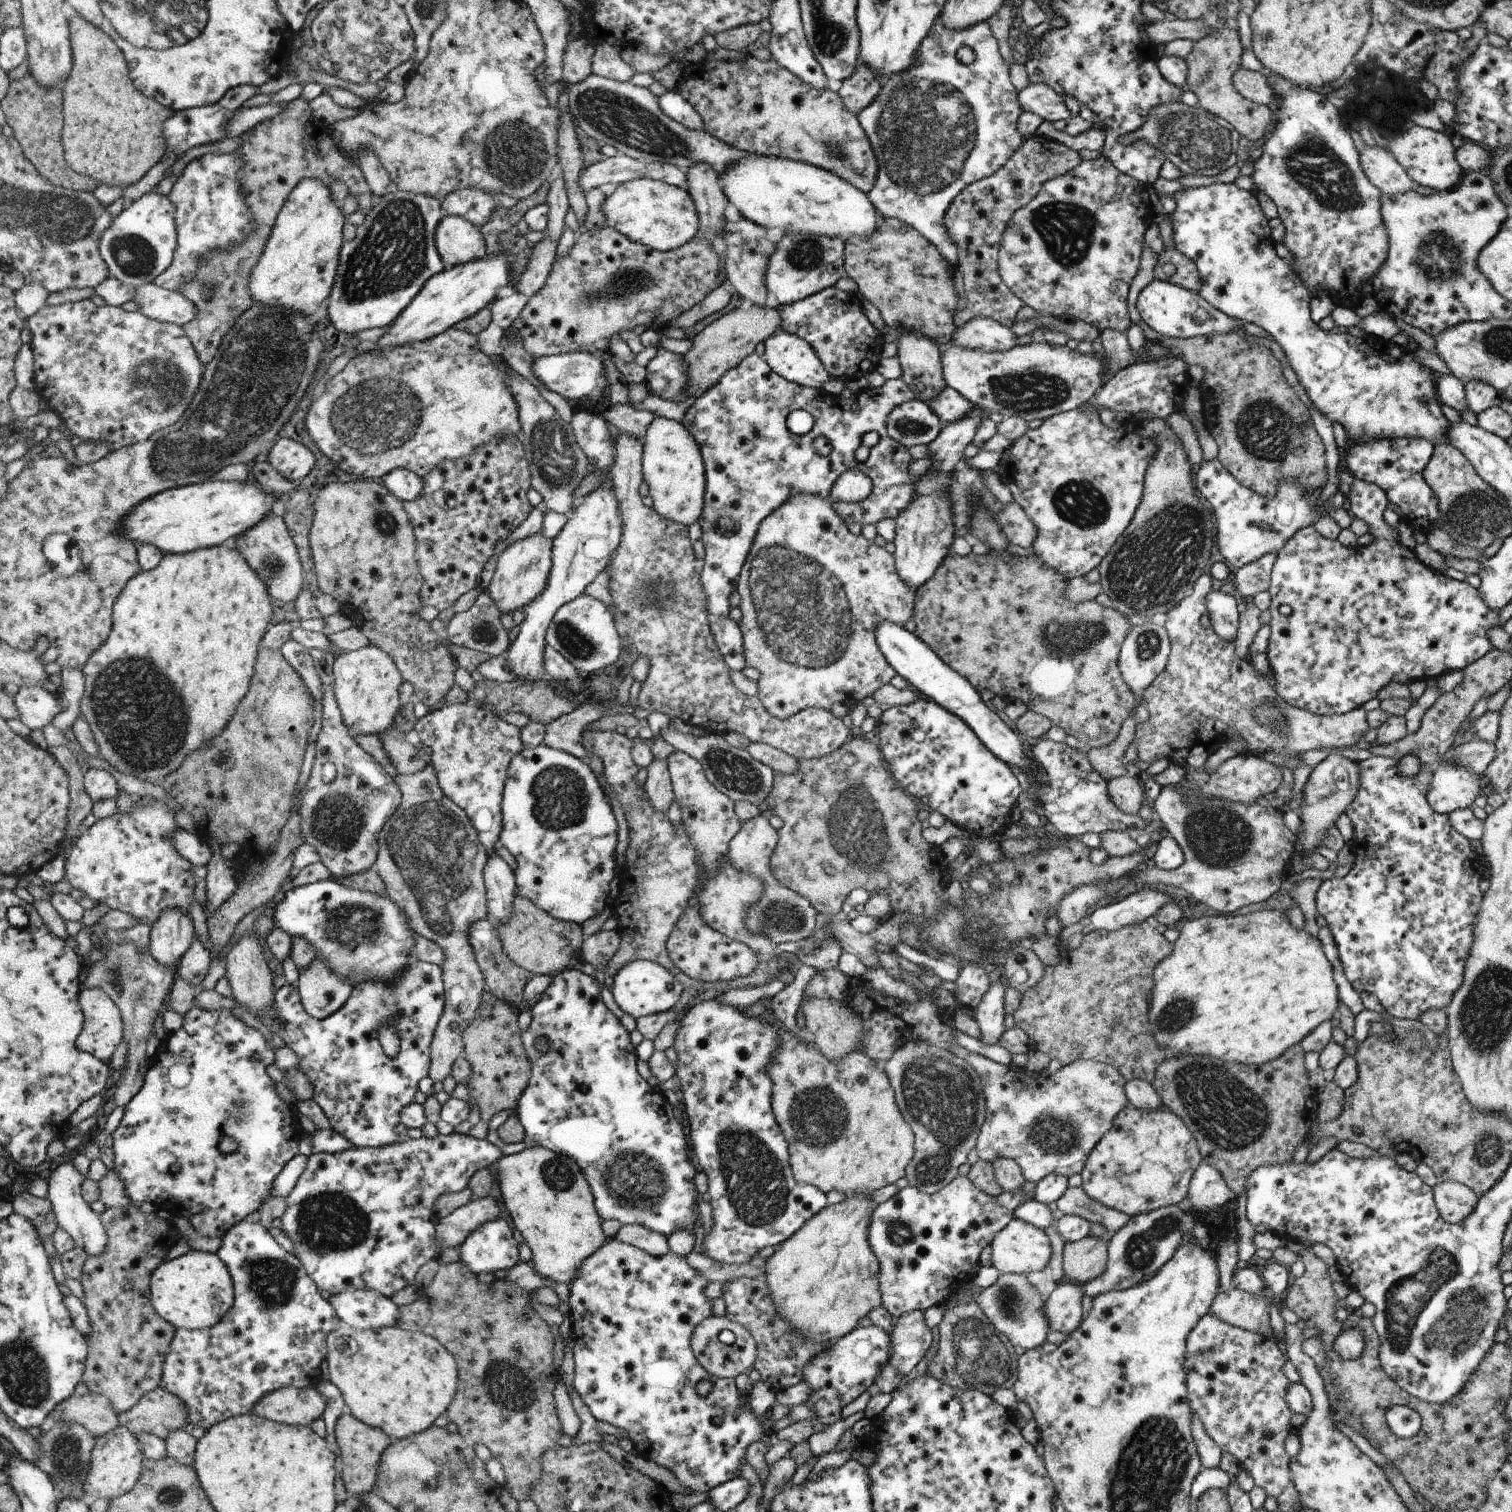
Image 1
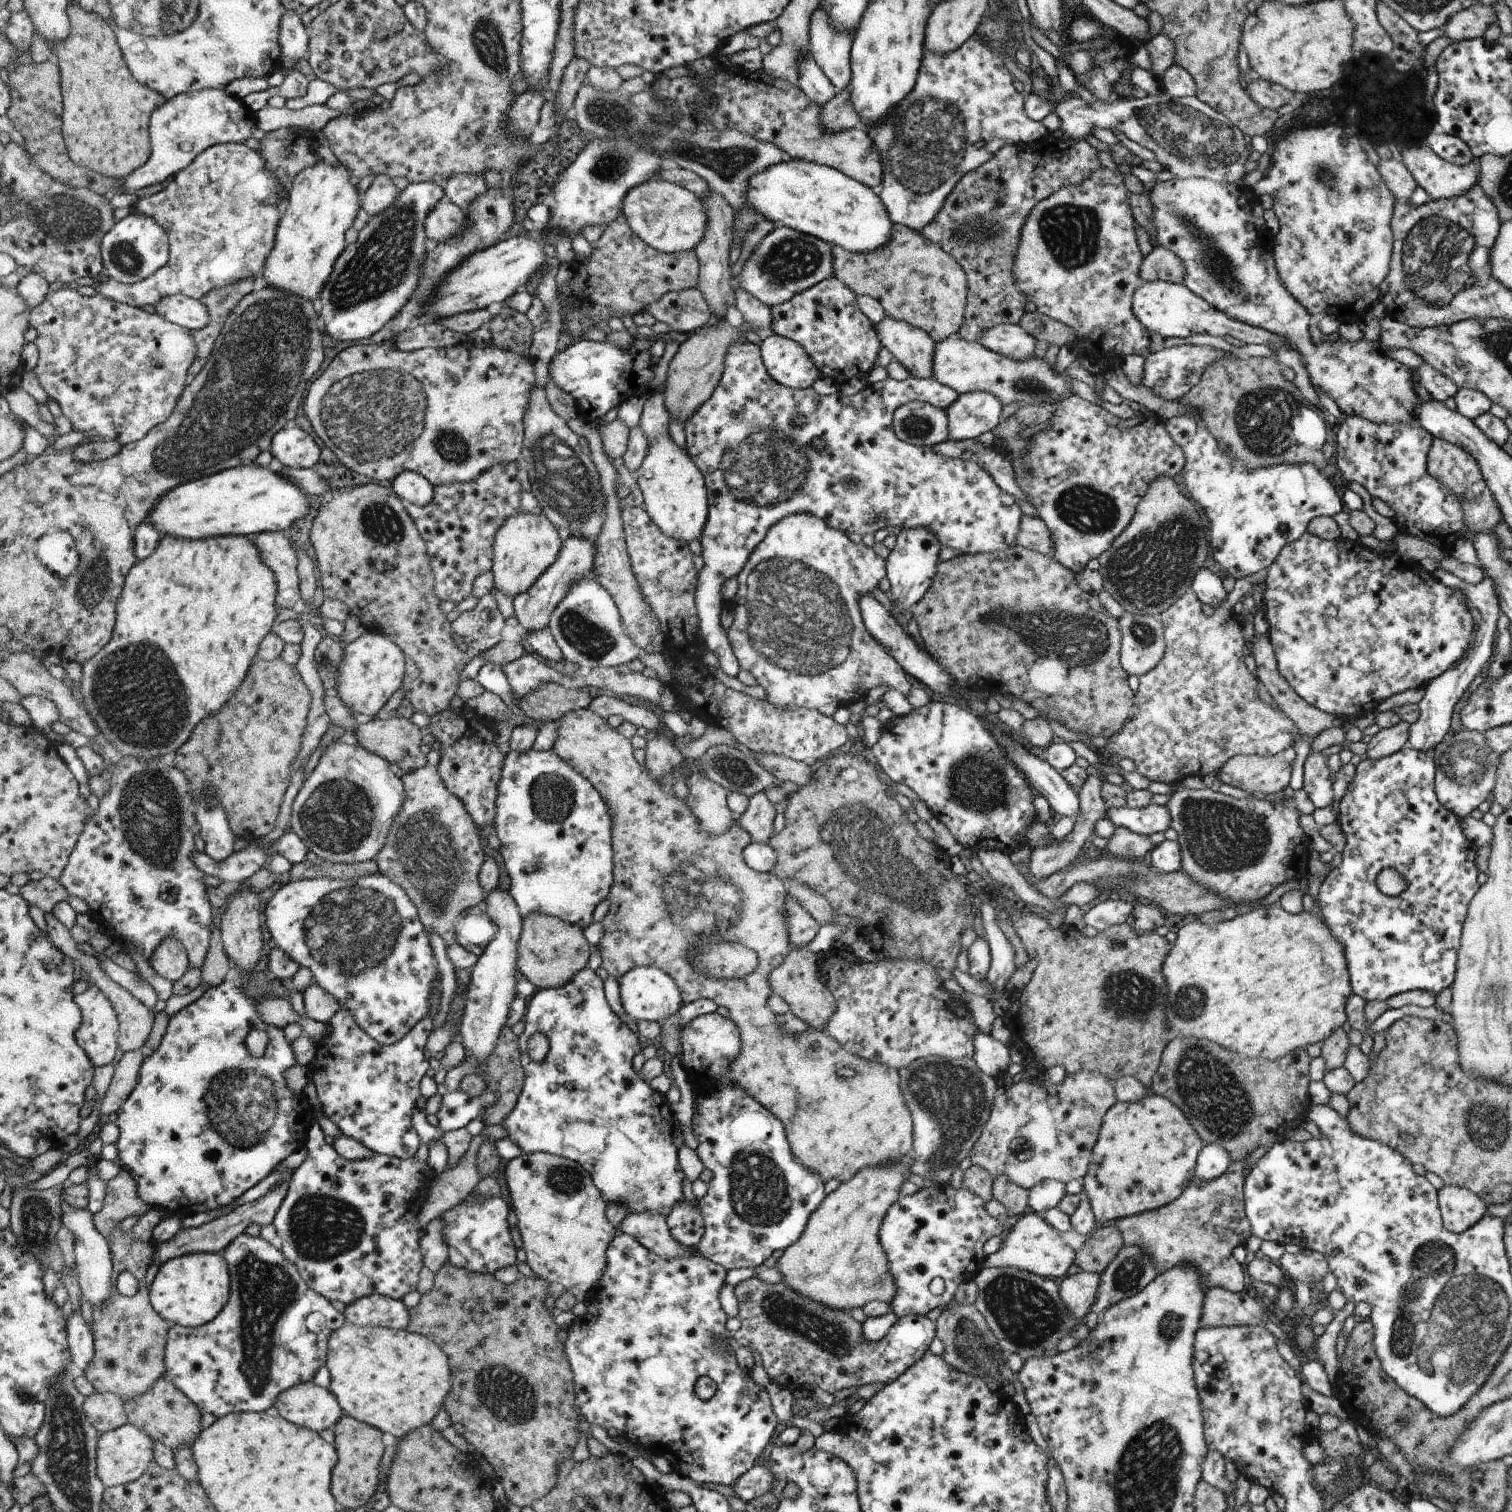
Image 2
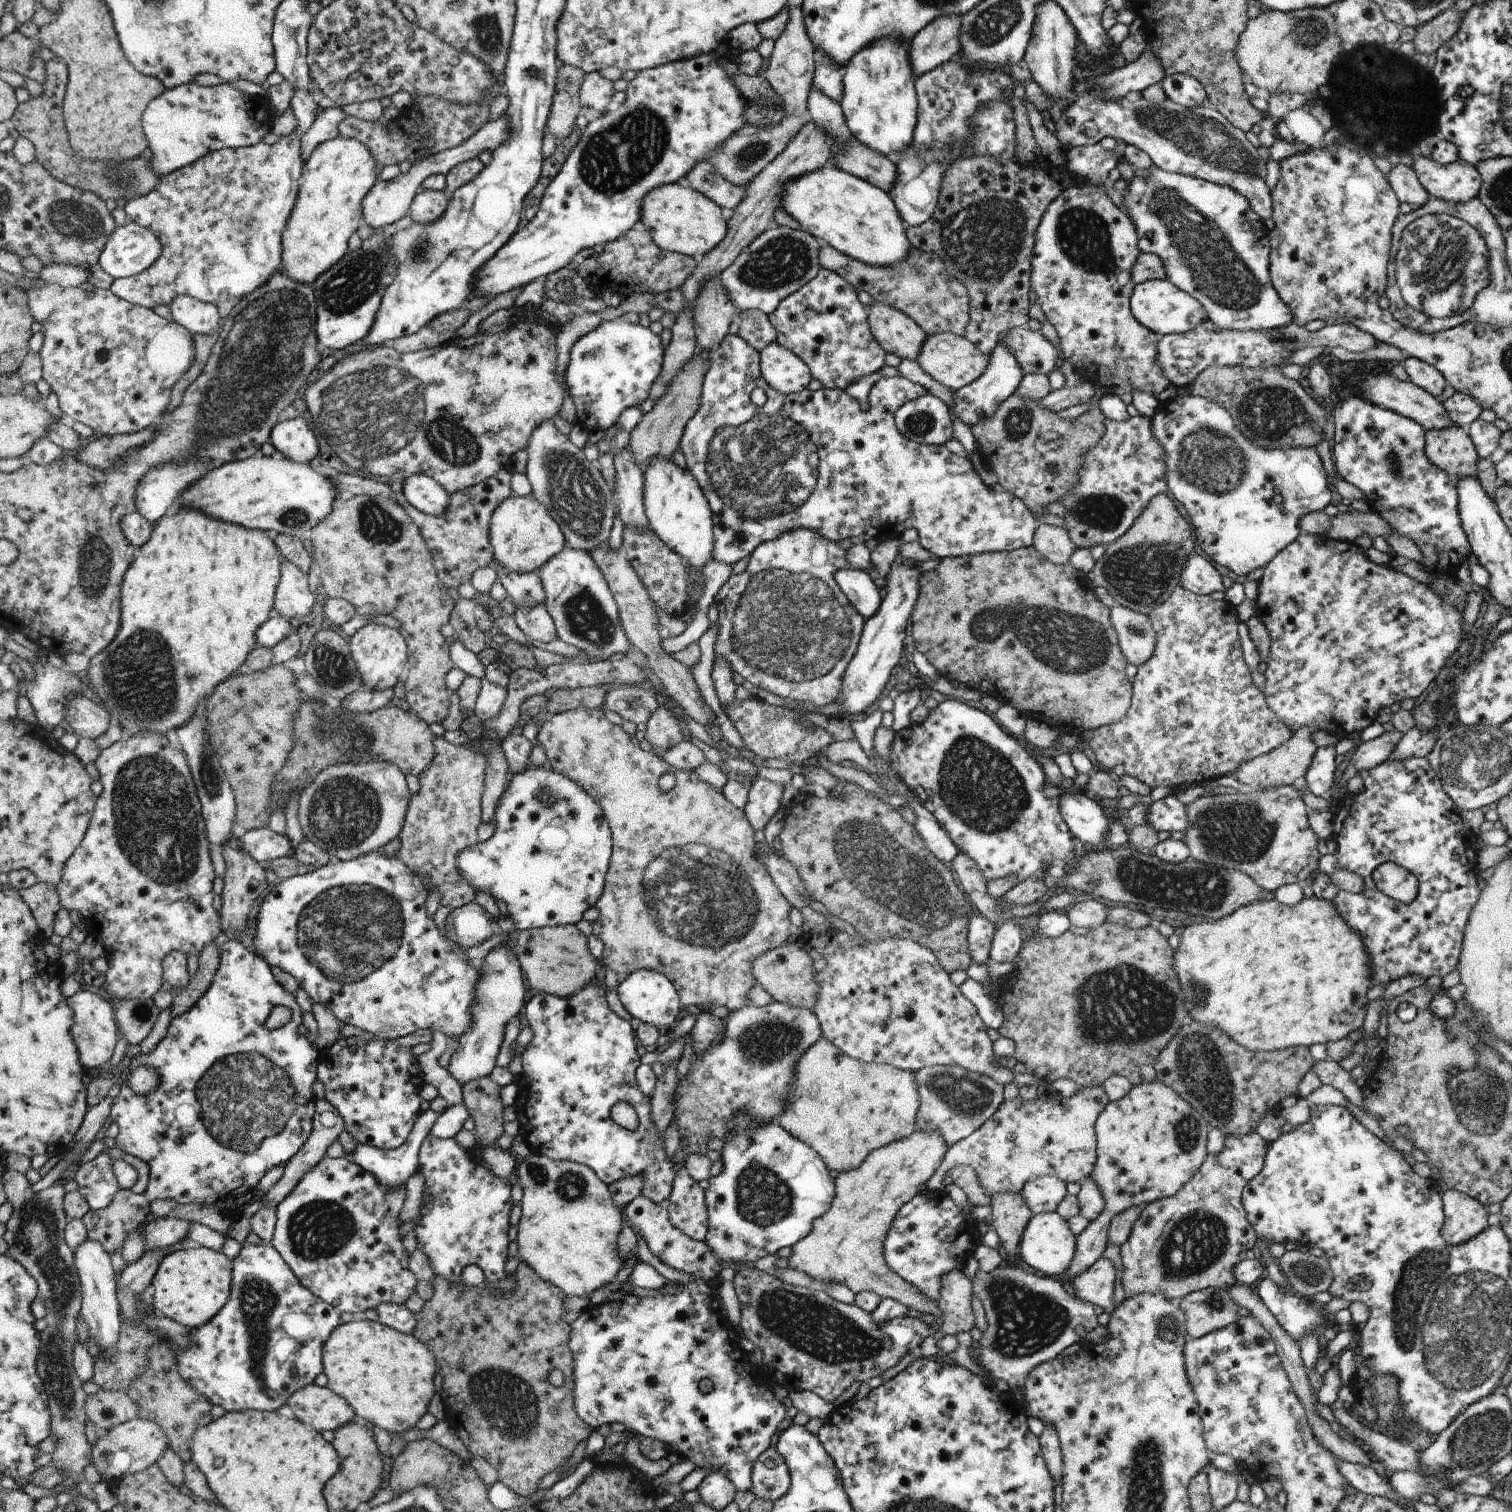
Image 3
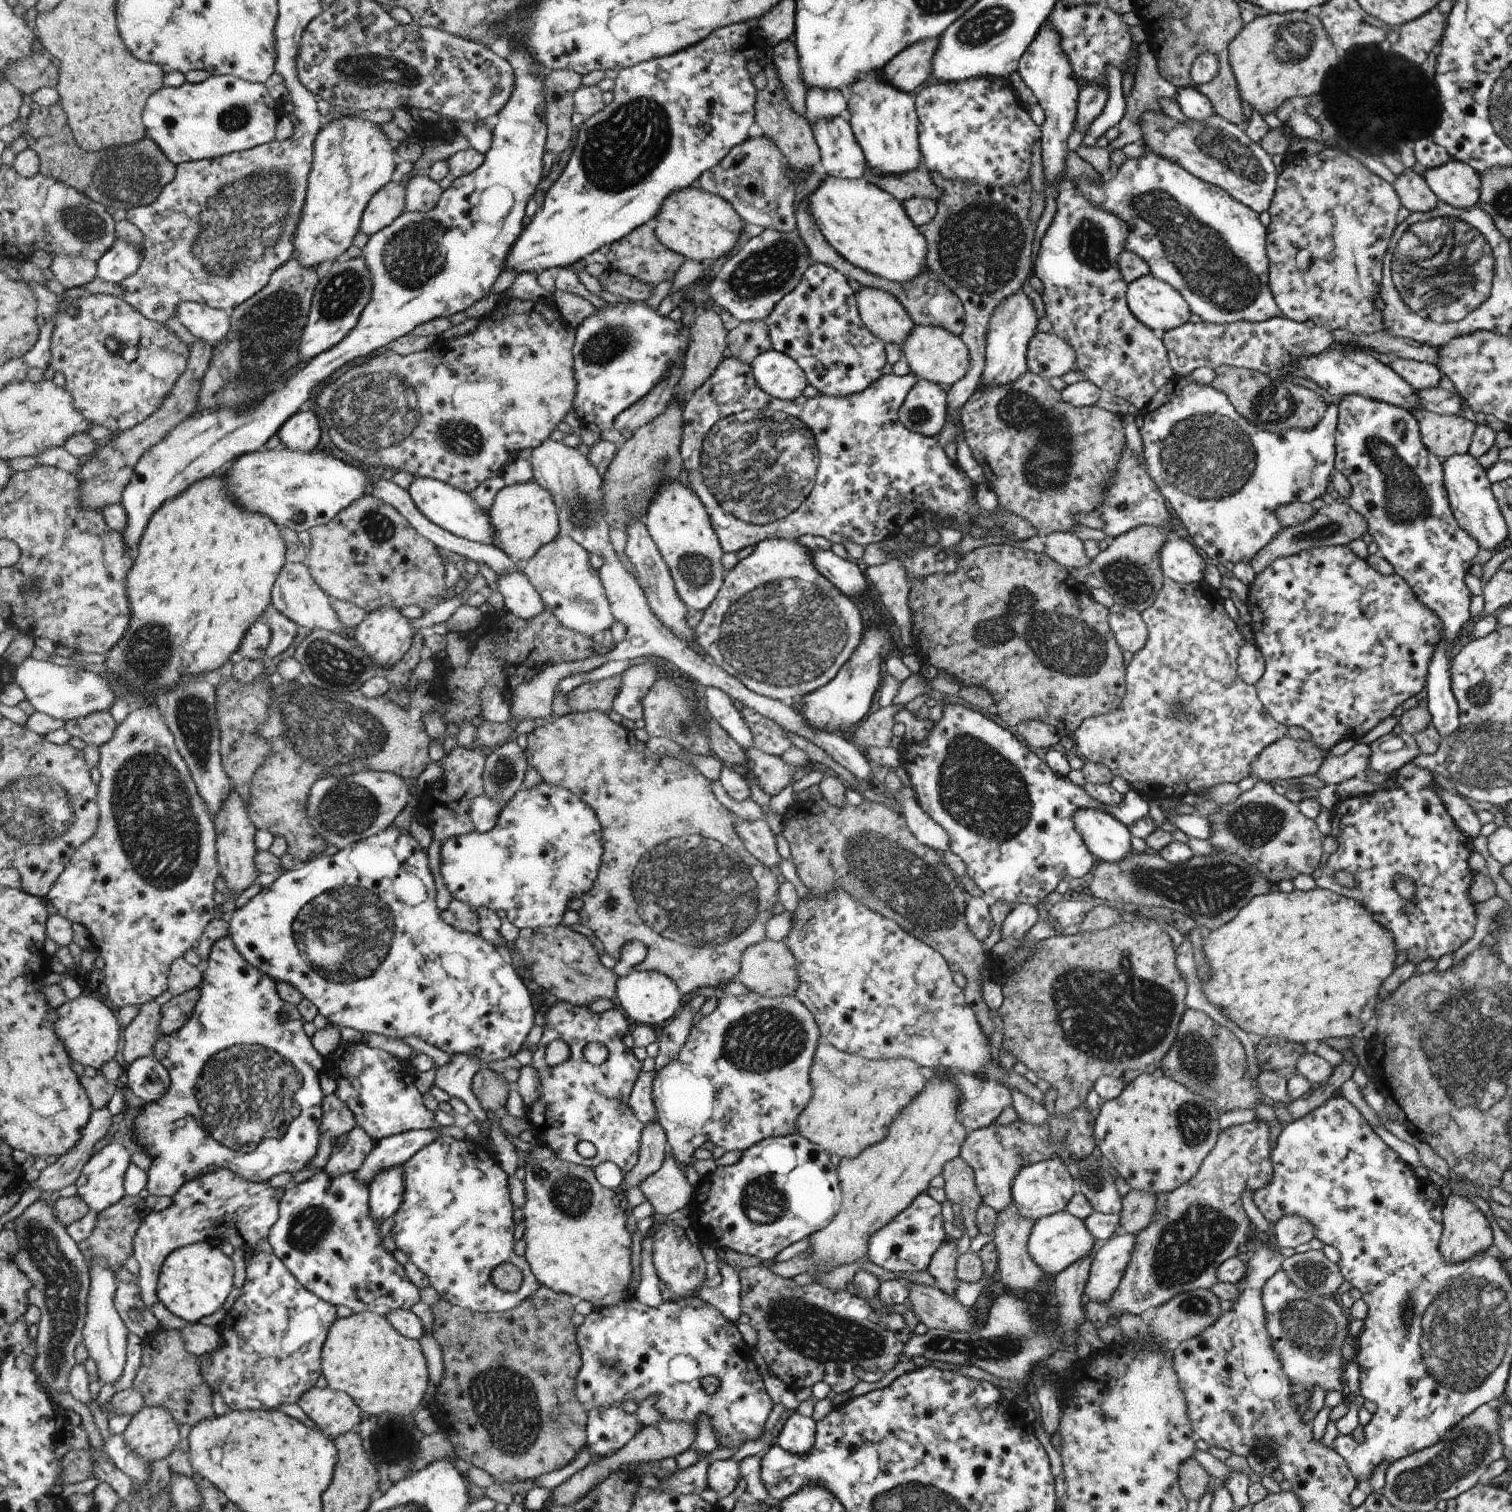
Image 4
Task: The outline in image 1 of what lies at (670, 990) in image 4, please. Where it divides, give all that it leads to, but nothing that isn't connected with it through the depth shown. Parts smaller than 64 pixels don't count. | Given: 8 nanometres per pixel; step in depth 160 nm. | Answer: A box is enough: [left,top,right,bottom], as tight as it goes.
[611,959,682,1019]

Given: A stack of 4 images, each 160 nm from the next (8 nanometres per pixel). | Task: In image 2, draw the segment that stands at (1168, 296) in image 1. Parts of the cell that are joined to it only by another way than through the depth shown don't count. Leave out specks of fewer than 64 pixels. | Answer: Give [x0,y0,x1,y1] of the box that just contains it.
[1133,281,1289,349]

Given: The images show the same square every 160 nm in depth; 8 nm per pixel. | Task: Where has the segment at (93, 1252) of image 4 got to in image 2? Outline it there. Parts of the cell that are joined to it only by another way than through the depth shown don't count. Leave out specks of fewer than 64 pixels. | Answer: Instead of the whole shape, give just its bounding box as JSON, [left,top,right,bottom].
[93,1168,150,1238]

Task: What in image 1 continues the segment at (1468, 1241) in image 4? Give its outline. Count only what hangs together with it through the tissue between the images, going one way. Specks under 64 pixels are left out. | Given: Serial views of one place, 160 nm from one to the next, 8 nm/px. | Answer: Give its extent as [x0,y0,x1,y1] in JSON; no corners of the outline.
[1433,1181,1479,1223]

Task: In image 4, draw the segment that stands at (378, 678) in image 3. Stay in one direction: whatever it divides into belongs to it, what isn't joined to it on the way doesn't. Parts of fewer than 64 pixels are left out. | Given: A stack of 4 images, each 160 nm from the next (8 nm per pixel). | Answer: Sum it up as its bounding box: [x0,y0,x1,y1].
[350,607,416,670]

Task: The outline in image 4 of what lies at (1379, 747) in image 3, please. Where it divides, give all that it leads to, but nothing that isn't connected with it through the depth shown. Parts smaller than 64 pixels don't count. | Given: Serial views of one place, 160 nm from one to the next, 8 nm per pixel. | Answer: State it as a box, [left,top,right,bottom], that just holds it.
[1316,744,1370,784]

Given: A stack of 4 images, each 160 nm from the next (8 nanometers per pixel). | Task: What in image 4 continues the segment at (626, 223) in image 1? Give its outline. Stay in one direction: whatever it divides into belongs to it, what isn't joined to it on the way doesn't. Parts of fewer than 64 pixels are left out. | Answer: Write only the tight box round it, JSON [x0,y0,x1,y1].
[655,187,745,264]

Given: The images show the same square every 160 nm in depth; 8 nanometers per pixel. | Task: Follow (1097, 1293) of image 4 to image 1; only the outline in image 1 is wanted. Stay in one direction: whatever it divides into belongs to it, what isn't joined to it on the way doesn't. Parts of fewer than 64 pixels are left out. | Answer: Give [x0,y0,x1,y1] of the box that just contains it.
[1041,1280,1086,1335]

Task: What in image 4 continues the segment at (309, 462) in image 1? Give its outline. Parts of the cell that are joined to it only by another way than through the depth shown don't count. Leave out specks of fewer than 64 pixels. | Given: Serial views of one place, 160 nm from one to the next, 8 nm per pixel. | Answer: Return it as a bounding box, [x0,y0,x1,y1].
[277,412,320,452]

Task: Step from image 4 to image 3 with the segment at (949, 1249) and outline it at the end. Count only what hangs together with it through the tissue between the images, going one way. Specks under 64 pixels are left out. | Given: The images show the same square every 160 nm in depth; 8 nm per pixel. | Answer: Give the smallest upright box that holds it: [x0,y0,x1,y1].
[937,1268,974,1336]

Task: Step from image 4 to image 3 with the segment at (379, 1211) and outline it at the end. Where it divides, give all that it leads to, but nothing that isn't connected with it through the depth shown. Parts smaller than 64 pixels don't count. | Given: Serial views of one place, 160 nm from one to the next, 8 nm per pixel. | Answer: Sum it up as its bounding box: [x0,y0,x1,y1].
[351,1109,439,1190]

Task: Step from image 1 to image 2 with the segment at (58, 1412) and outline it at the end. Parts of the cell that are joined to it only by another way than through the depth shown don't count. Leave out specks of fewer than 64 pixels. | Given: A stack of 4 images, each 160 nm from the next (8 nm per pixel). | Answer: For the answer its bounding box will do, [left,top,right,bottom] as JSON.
[85,1393,128,1434]

